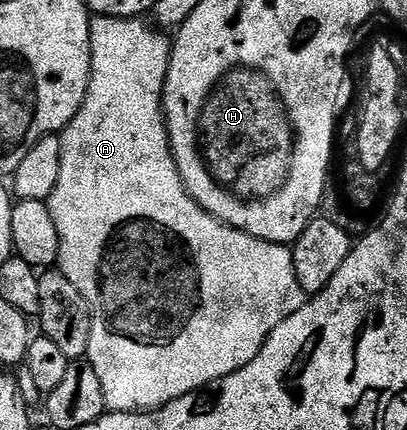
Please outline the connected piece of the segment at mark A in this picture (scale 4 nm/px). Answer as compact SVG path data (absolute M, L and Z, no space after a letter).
M94 16L89 23L91 31L91 75L87 95L71 123L62 129L61 166L59 167L59 183L55 183L55 191L47 202L51 211L51 219L55 219L57 232L56 264L75 287L83 295L93 314L91 327L91 343L87 359L91 367L95 367L95 375L99 375L99 383L103 383L103 399L106 410L114 413L143 413L151 409L162 409L167 403L179 399L197 389L205 389L211 383L247 367L255 355L263 347L263 343L279 327L279 323L287 320L292 313L305 306L307 294L299 287L295 279L295 263L293 251L288 244L276 245L273 241L264 241L238 229L232 229L207 212L185 190L183 179L177 170L173 152L169 146L169 132L165 127L165 111L161 107L161 96L165 90L165 80L169 70L169 54L171 41L160 28L154 27L148 20L136 17L99 17Z

